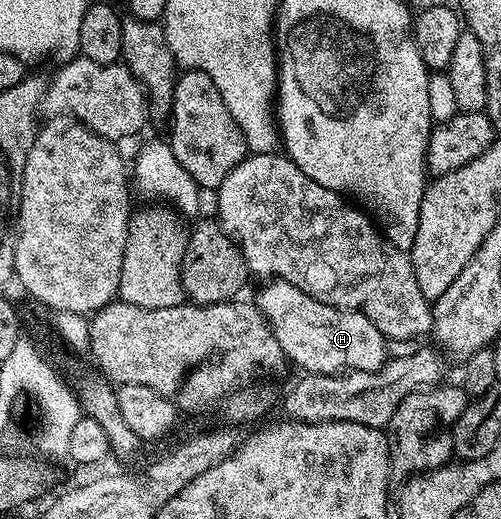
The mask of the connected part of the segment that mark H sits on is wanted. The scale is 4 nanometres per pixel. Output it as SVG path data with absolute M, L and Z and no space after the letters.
M270 280L255 297L255 302L275 333L286 360L310 375L336 375L346 371L377 371L385 362L385 334L363 313L340 311L311 297L290 282Z

